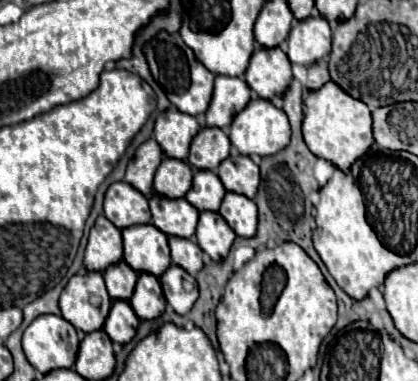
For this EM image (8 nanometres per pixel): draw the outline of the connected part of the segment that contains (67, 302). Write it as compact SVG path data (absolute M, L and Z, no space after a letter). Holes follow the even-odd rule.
M81 268L63 288L59 308L65 320L69 320L81 332L93 332L103 328L111 310L111 298L107 294L103 274ZM91 296L99 296L101 304L91 304Z

